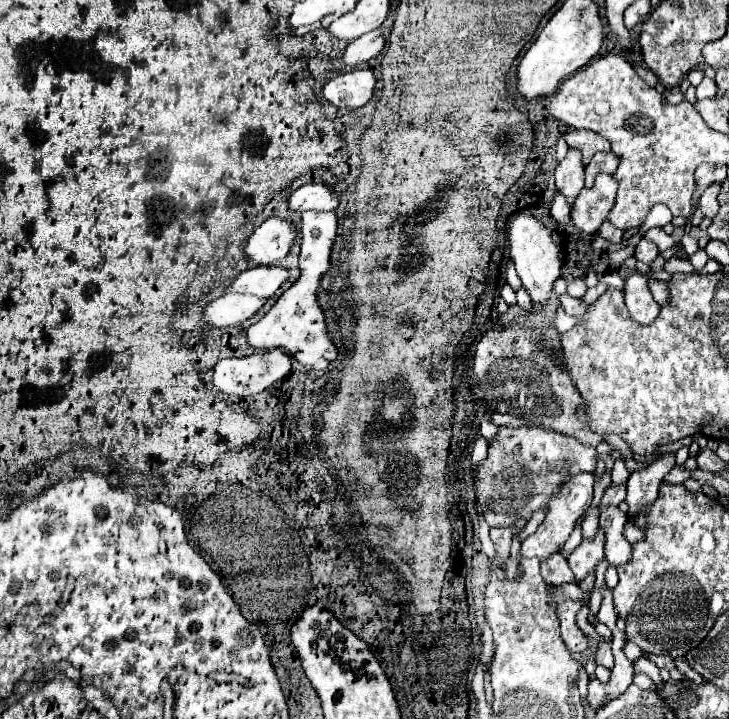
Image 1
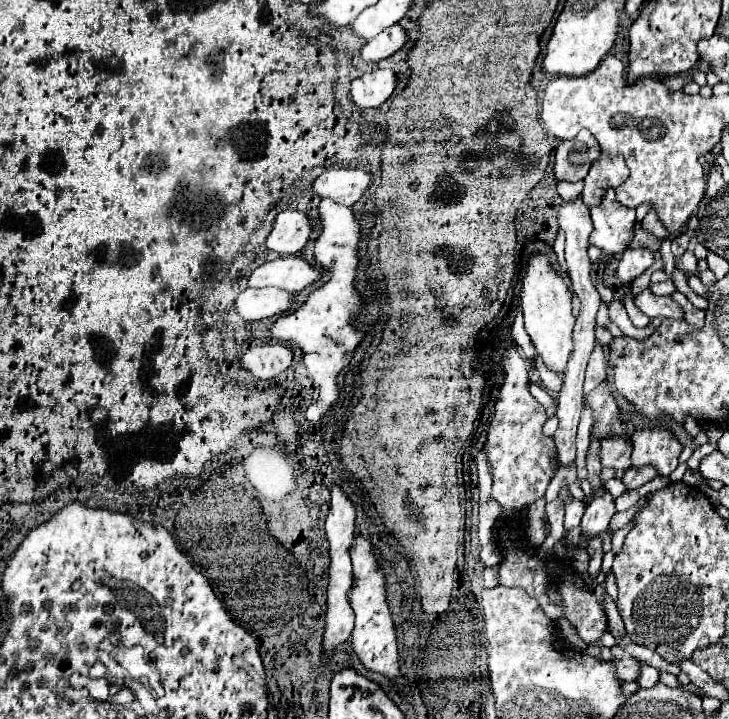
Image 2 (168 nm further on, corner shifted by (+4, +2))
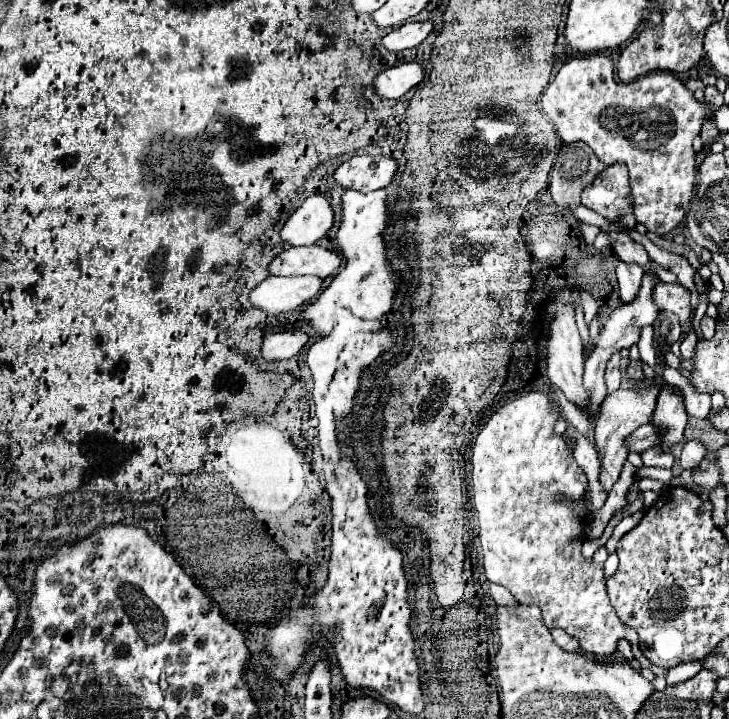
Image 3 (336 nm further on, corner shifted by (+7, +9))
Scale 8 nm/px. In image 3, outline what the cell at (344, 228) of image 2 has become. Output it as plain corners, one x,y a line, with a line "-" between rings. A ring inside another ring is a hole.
346,189
342,195
342,221
334,235
334,243
346,259
346,269
340,269
332,283
302,311
300,321
306,323
318,337
328,337
336,325
338,309
352,309
354,317
364,321
378,321
378,315
384,315
384,309
378,311
380,305
392,305
396,293
396,275
386,261
386,251
382,245
382,231
388,225
386,211
386,191
374,193
358,193

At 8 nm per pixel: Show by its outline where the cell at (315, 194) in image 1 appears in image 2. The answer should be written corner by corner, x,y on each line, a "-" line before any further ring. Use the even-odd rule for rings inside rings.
365,168
327,170
313,182
313,192
321,198
331,198
339,204
353,206
371,186
371,172

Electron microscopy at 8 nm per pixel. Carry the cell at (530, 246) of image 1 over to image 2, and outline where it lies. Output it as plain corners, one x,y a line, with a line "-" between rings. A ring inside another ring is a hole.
535,254
527,260
523,268
523,292
521,292
521,308
525,316
525,330
531,336
531,342
545,362
545,366
559,376
563,376
563,370
567,370
567,360
571,358
573,350
573,324
575,316
571,312
571,290
567,288
565,280
553,272
549,260
543,254

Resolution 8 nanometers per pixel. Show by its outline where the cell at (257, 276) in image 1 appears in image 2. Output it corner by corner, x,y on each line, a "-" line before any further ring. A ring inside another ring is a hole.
279,256
259,266
251,274
249,286
251,288
275,286
289,292
299,292
311,286
313,282
317,282
319,278
321,278
321,270
317,266
311,266
307,260
299,256

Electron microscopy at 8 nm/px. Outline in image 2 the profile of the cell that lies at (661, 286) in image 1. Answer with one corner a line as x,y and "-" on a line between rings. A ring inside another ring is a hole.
675,292
673,294
673,300
679,302
679,306
685,310
685,322
697,326
697,330
701,330
705,326
705,312
703,310
697,310
681,292

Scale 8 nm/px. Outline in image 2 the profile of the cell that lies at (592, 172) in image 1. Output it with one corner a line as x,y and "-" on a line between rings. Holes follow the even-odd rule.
601,156
589,170
585,178
585,190
581,194
581,200
591,208
597,206
603,200
603,194
609,188
619,188
627,180
627,166
623,162
623,156

